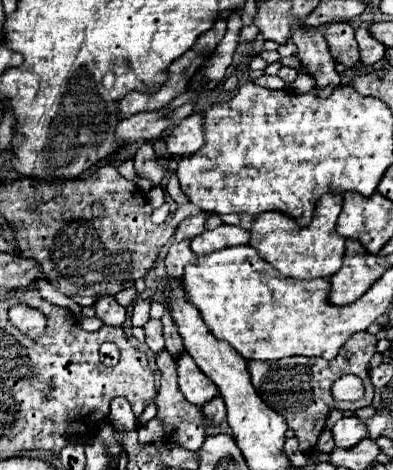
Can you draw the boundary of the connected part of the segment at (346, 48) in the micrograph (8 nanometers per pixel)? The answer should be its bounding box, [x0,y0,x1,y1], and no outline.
[324,24,360,68]

